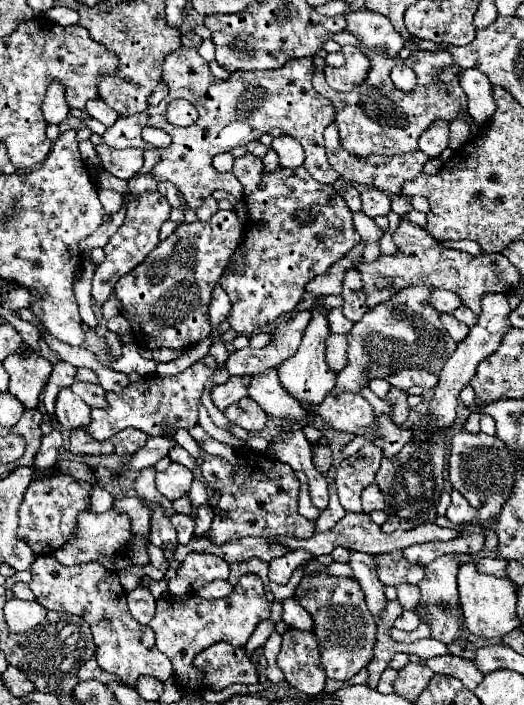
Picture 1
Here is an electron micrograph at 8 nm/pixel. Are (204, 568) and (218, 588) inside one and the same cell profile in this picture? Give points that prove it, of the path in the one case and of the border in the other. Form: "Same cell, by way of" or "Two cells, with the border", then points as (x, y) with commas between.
Two cells, with the border (196, 592), (198, 589), (203, 588), (203, 586), (206, 586), (207, 584), (209, 584), (209, 582), (212, 582), (213, 580), (228, 580)

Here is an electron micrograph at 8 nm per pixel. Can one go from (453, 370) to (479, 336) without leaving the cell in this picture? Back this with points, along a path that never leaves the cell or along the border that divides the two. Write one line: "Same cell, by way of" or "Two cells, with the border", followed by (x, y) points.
Same cell, by way of (469, 353)

